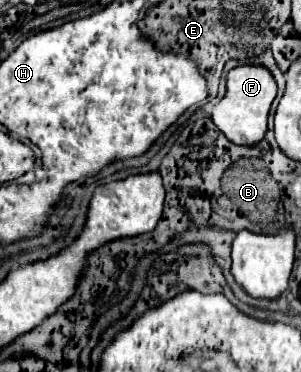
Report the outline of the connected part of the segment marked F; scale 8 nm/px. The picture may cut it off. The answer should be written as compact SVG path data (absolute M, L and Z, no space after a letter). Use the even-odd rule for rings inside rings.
M262 64L236 66L226 76L226 94L212 106L212 120L234 144L256 144L266 134L270 104L276 98L276 80Z

